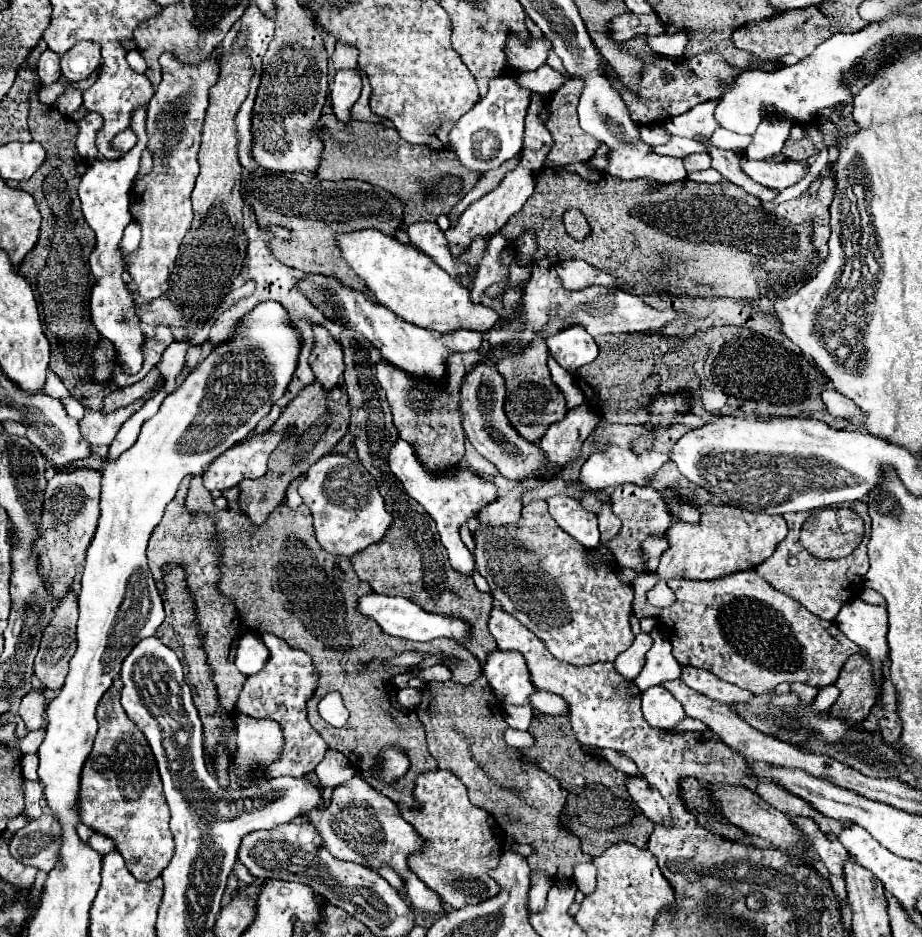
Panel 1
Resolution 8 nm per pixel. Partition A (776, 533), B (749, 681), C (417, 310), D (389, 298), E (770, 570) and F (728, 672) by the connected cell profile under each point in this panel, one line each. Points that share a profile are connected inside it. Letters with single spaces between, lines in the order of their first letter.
A
B F
C D
E

